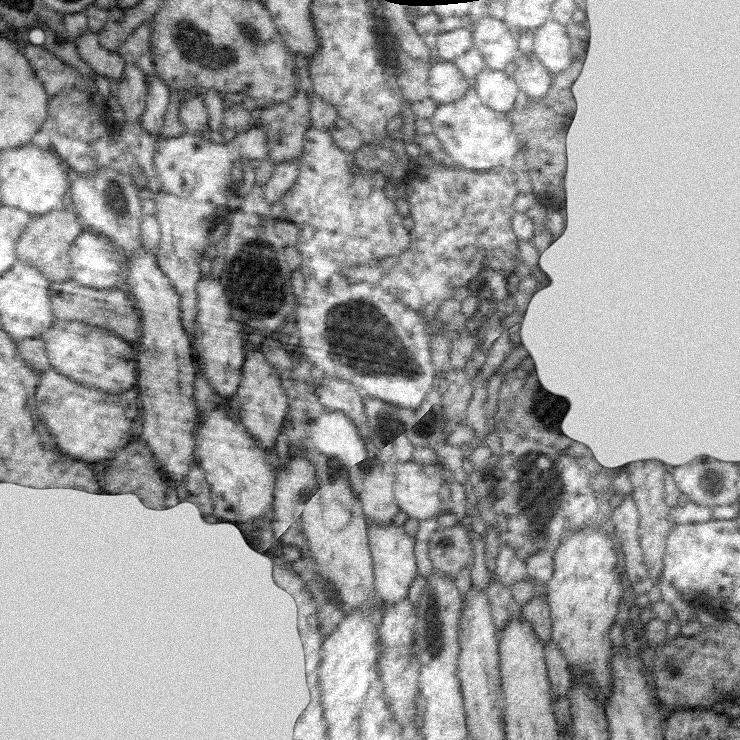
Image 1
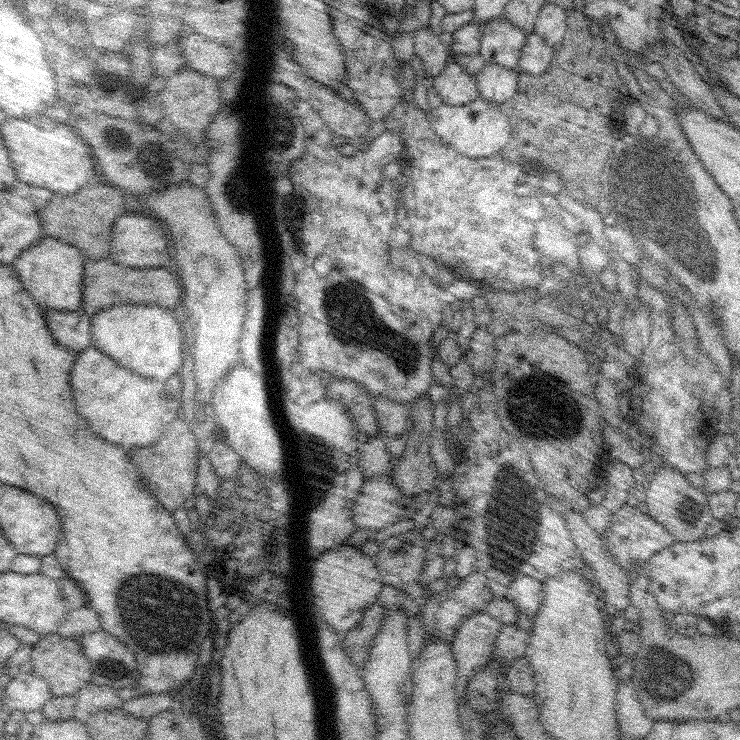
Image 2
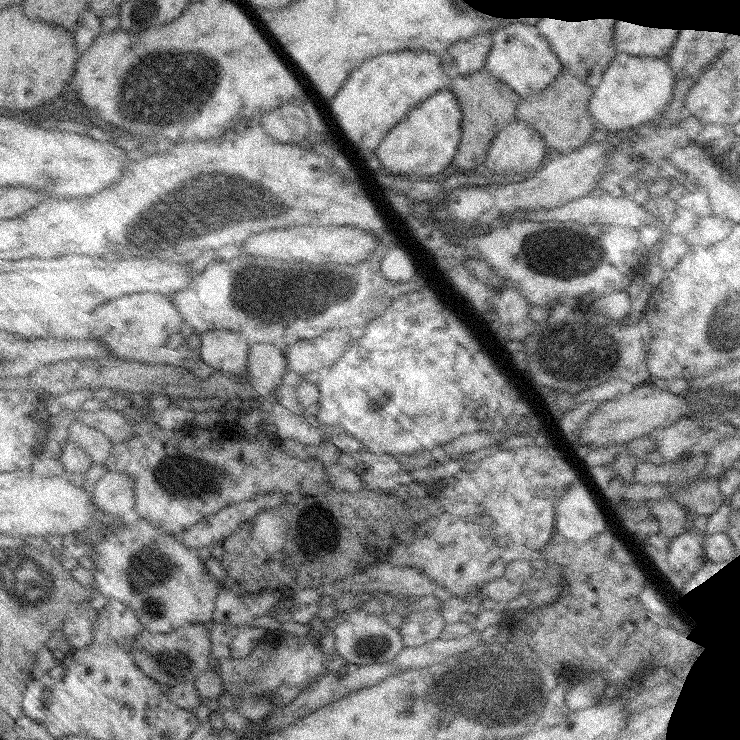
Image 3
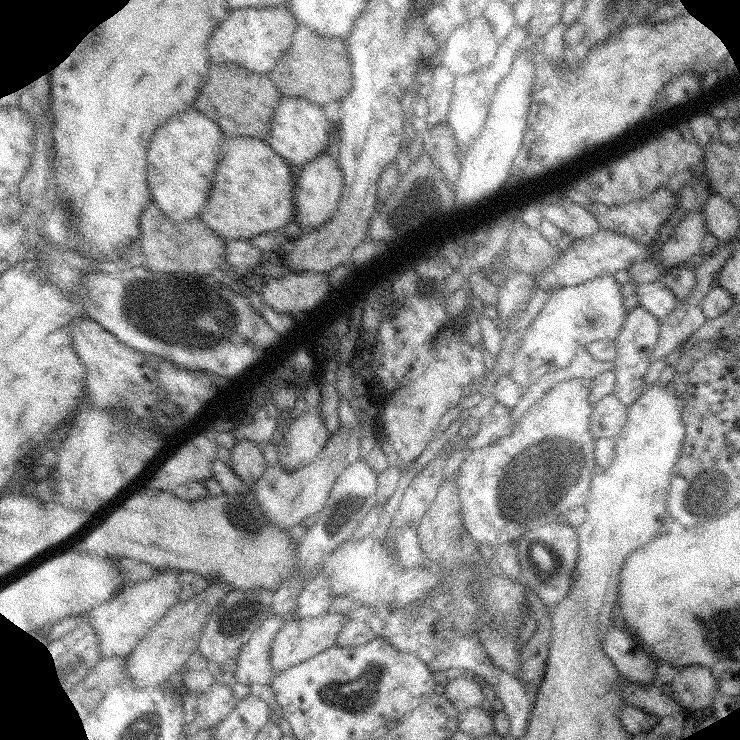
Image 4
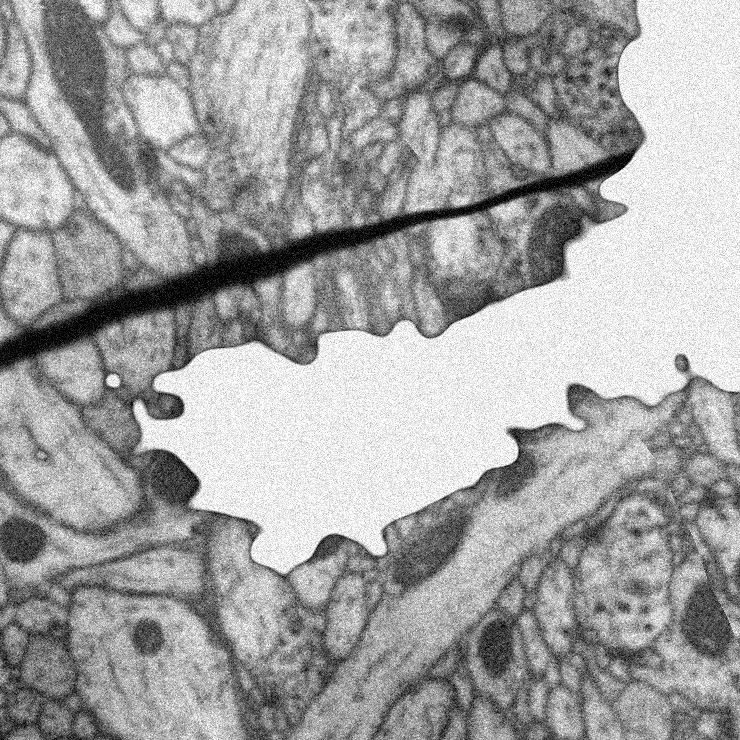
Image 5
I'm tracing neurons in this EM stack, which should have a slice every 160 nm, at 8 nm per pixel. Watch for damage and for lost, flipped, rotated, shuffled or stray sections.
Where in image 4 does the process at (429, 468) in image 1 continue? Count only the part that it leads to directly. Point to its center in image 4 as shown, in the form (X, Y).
(248, 462)

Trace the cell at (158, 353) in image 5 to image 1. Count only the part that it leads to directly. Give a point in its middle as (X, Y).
(91, 357)

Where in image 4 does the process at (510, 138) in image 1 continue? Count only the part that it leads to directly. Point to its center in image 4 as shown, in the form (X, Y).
(578, 316)

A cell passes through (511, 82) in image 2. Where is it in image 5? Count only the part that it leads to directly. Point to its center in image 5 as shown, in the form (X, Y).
(477, 103)

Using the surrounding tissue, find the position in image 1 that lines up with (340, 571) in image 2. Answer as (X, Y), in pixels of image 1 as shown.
(395, 563)

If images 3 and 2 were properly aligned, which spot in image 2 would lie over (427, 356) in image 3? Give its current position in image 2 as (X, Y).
(349, 313)

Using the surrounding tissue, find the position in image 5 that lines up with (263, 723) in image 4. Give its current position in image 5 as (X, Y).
(592, 665)

